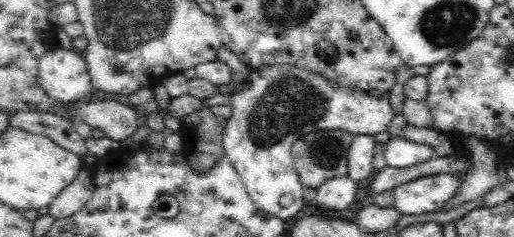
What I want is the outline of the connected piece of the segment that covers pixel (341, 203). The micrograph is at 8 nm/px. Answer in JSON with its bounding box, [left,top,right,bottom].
[314,176,357,209]

